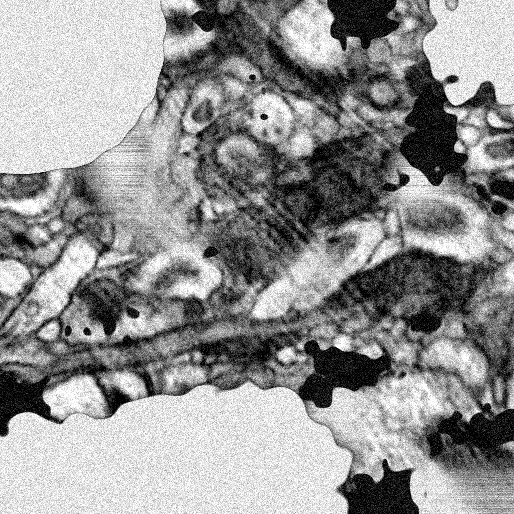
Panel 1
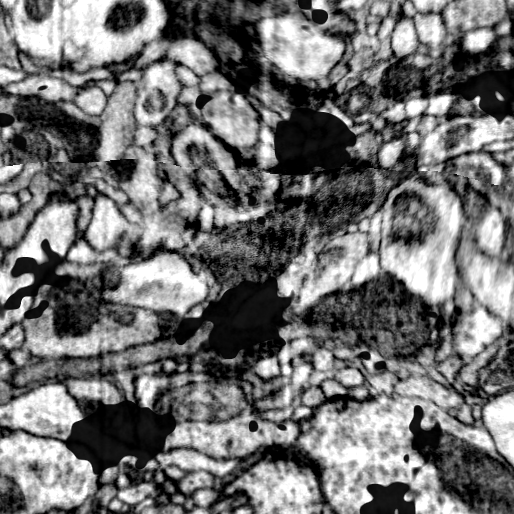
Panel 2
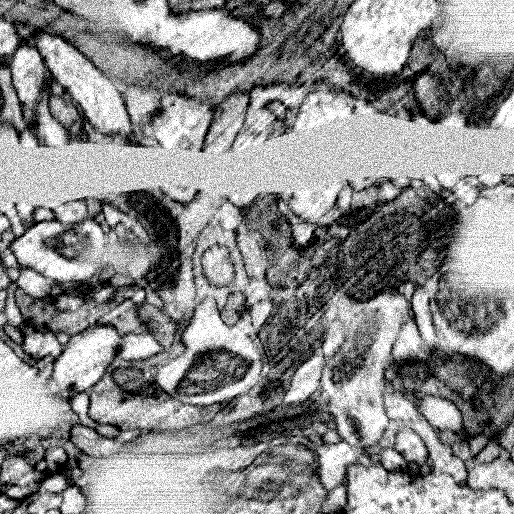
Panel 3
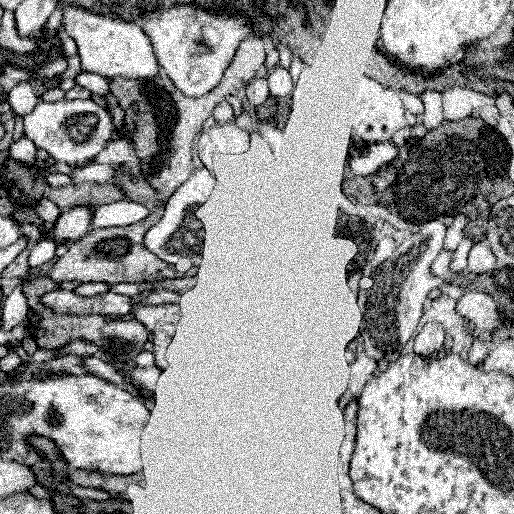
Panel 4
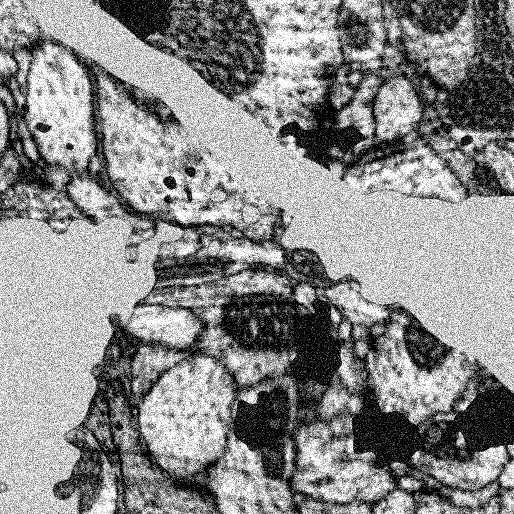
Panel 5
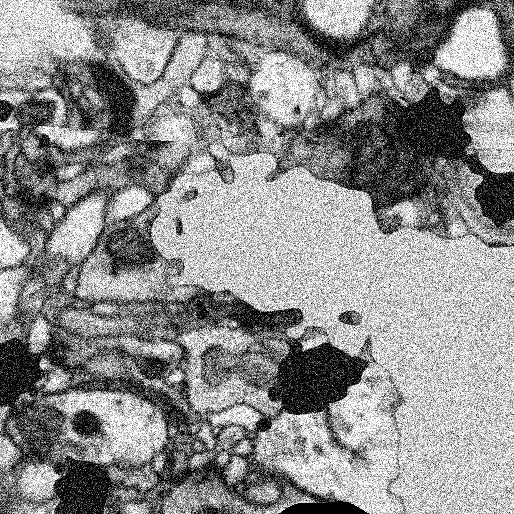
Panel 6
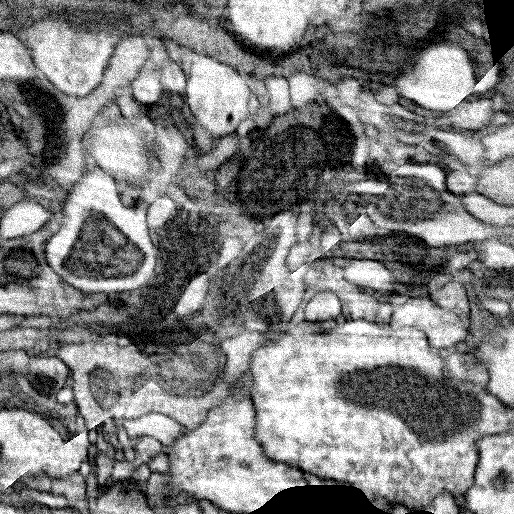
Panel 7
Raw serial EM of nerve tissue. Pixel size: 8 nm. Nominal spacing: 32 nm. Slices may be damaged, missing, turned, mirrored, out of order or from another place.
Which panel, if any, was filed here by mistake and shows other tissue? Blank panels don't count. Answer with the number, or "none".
5

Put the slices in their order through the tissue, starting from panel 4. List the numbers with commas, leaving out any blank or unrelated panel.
4, 7, 6, 3, 1, 2

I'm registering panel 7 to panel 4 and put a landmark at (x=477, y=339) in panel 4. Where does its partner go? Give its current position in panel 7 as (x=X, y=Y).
(x=379, y=302)

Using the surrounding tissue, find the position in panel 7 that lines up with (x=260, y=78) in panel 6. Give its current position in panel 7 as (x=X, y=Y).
(x=196, y=86)

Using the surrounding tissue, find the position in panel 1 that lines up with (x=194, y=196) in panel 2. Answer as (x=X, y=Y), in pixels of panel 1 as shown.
(x=193, y=190)

